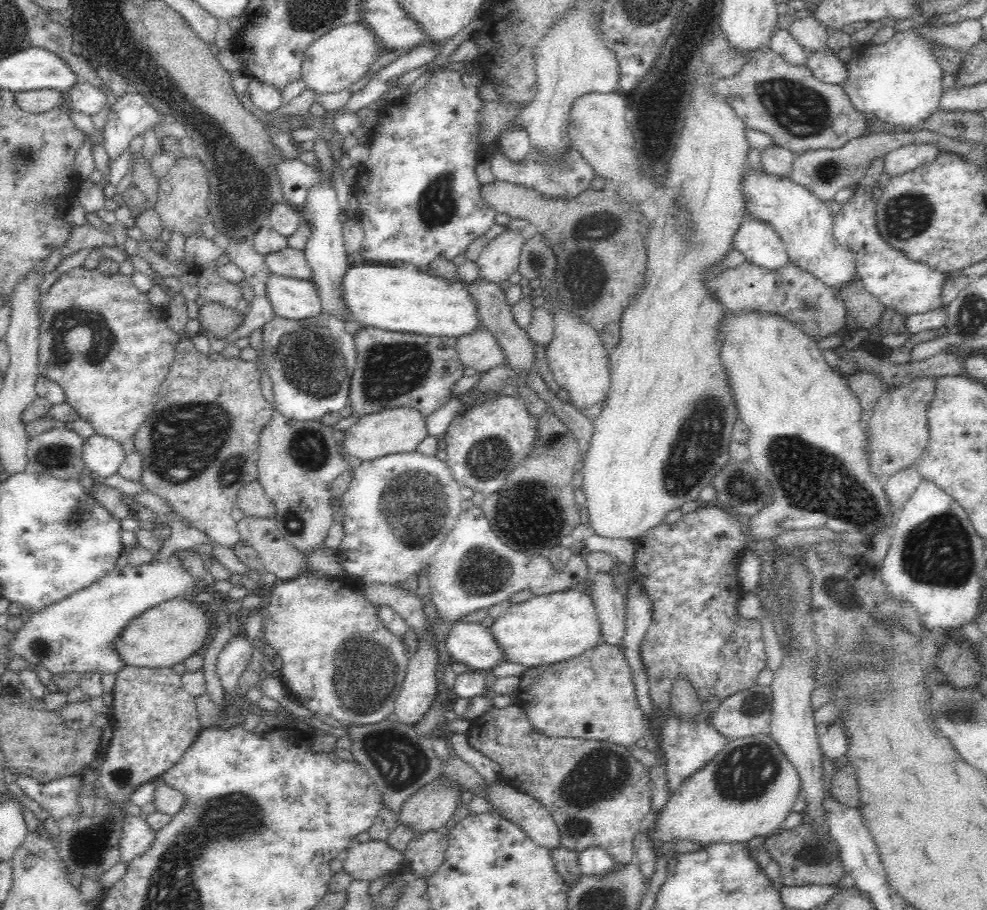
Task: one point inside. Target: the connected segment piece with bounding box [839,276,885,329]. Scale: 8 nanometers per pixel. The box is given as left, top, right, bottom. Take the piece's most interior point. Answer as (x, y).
(867, 309)

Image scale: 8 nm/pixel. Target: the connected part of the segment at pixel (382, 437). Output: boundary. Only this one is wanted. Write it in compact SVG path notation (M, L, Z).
M398 407L362 415L344 431L341 447L348 459L367 461L388 456L388 454L410 453L428 435L424 415L416 412L416 409Z

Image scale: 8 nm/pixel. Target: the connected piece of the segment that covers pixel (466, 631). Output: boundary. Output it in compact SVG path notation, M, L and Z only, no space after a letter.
M456 621L450 625L444 645L452 661L463 662L469 670L485 672L504 662L504 655L488 627Z

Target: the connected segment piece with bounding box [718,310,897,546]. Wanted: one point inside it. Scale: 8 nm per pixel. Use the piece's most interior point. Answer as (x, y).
(805, 438)

